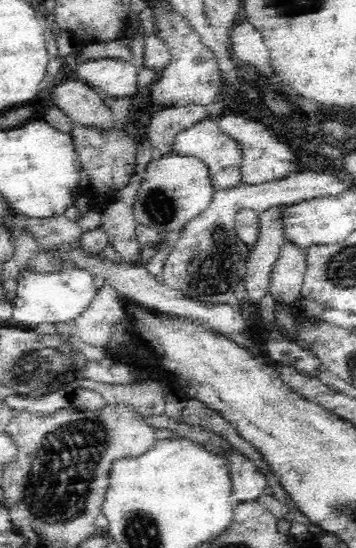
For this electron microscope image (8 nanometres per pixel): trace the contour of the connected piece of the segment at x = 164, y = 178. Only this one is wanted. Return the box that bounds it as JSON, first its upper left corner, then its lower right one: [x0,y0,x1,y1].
[133,153,214,235]

